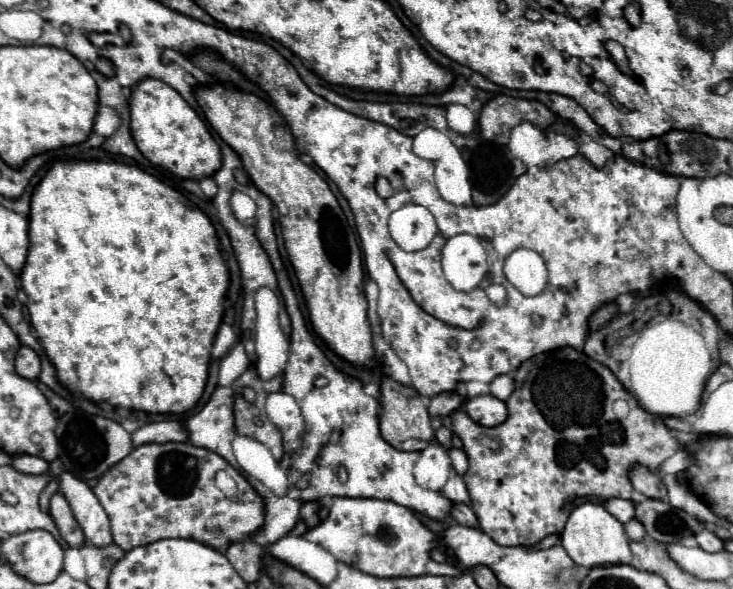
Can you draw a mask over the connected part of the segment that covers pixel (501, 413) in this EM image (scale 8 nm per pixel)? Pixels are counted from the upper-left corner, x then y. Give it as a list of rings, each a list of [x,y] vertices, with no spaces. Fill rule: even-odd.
[[[480,395],[480,397],[468,399],[466,413],[472,421],[476,421],[482,427],[496,427],[508,415],[504,401],[496,399],[494,395]]]

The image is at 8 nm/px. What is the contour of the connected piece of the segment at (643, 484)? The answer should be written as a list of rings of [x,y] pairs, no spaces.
[[[636,465],[636,467],[630,471],[630,479],[632,479],[634,491],[638,491],[642,497],[662,499],[662,497],[666,495],[666,491],[662,489],[662,483],[660,483],[658,475],[650,473],[646,467]]]

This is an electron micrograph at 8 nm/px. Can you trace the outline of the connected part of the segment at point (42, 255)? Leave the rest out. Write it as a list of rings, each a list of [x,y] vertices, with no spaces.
[[[72,161],[72,163],[56,163],[46,177],[40,181],[32,195],[30,207],[30,249],[26,265],[20,273],[22,289],[28,297],[26,307],[32,315],[30,323],[42,343],[50,363],[56,369],[56,377],[64,389],[70,389],[76,395],[82,395],[88,401],[106,401],[112,407],[124,407],[130,411],[144,413],[172,413],[182,415],[190,411],[198,399],[202,397],[206,379],[208,379],[208,363],[210,351],[216,337],[216,331],[222,323],[224,315],[224,295],[228,291],[228,269],[218,251],[216,231],[210,219],[184,195],[164,185],[156,177],[144,173],[138,167],[130,167],[116,161]]]

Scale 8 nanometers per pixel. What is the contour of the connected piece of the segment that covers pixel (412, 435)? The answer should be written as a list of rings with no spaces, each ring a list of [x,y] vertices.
[[[380,375],[380,403],[380,433],[392,447],[400,451],[422,451],[428,439],[434,437],[434,427],[426,411],[426,401],[418,395],[414,387],[398,385],[398,381],[390,381],[390,377]]]

